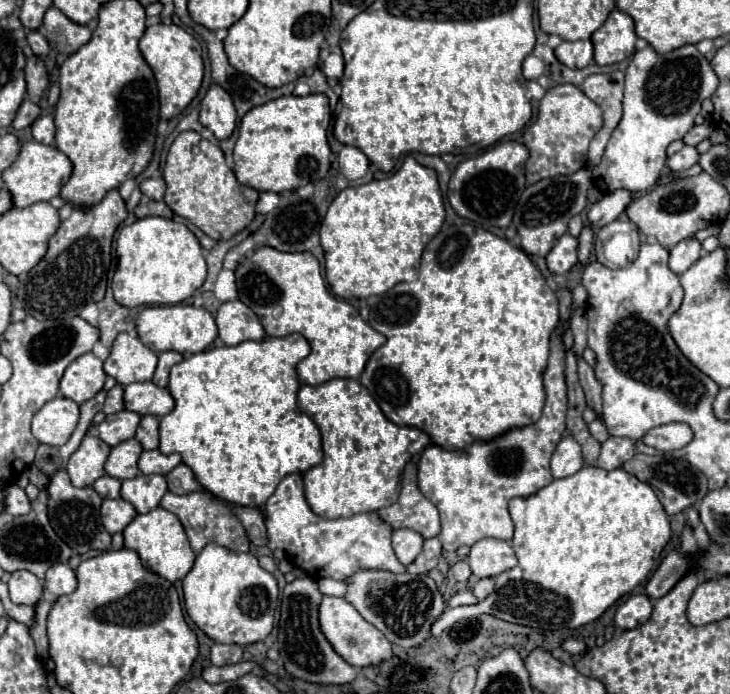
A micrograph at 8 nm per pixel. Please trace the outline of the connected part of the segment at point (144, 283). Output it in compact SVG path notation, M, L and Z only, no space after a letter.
M147 216L131 226L123 226L117 238L119 284L113 288L115 300L121 306L161 306L179 304L201 288L207 276L203 248L197 236L179 222Z

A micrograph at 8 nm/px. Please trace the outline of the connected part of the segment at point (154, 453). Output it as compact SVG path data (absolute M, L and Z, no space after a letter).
M143 450L139 458L139 470L143 474L167 474L177 464L181 464L179 454L161 454L159 450Z

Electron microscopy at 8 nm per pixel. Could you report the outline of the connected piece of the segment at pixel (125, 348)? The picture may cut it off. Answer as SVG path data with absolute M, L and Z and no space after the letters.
M119 334L113 342L111 354L105 360L107 376L113 376L119 384L151 380L157 366L157 354L141 344L131 334Z

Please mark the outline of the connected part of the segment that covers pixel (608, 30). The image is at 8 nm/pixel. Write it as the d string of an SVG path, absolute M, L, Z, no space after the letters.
M613 10L605 24L591 36L595 46L595 62L601 66L617 64L635 52L635 24L633 18L621 10Z

